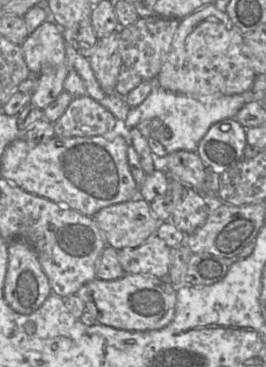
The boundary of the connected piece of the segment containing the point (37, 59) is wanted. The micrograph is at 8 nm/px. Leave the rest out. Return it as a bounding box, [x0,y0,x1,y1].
[20,21,66,76]

